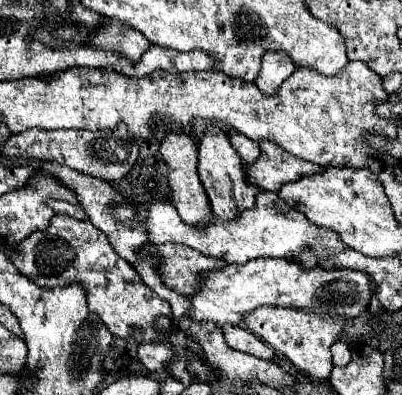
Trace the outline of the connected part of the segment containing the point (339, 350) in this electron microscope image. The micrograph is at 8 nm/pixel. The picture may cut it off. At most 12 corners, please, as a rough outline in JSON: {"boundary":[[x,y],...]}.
{"boundary":[[346,343],[332,345],[334,365],[350,363],[350,347]]}

